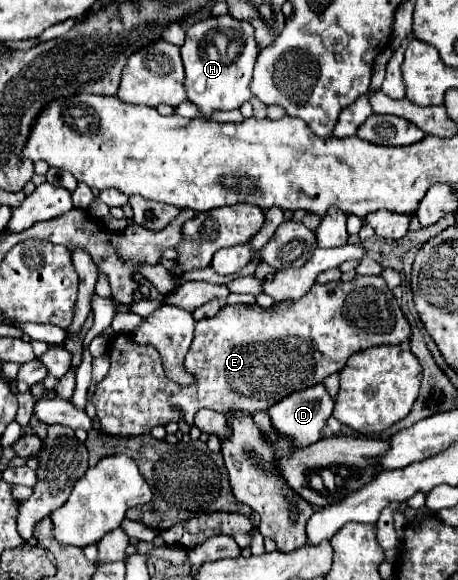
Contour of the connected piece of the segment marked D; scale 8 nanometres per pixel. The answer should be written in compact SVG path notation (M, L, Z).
M316 385L312 389L304 389L304 393L284 397L284 401L274 405L268 413L276 431L294 437L296 447L304 447L320 439L320 431L332 415L332 409L332 397L326 393L324 385Z

